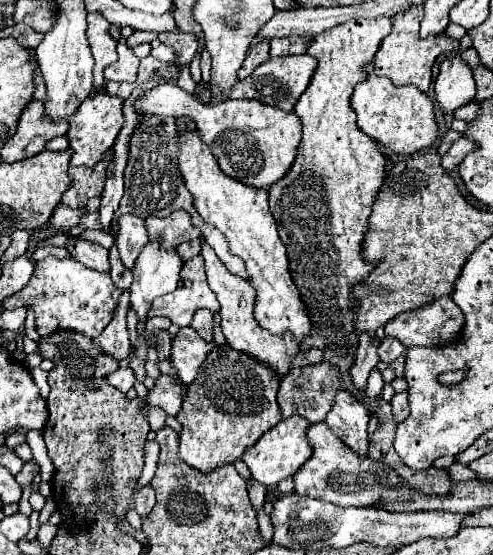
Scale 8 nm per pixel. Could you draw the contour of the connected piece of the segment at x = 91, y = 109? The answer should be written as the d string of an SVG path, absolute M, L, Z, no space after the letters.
M100 91L98 95L90 95L78 109L76 113L70 117L70 131L68 131L68 139L70 139L70 147L74 149L72 167L94 167L96 163L100 163L104 159L104 153L114 145L122 125L124 125L124 115L122 115L122 103L124 99L120 97L112 97L104 91Z

